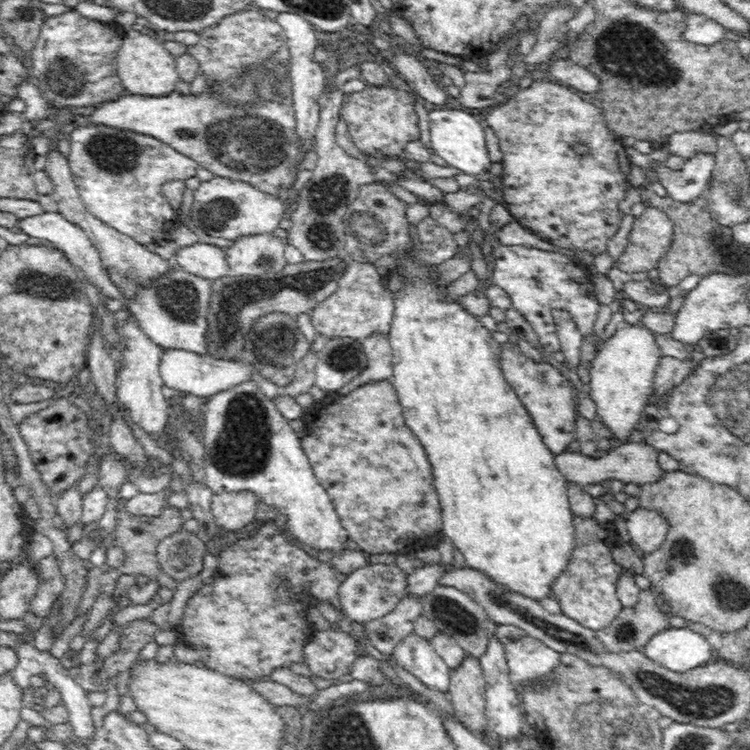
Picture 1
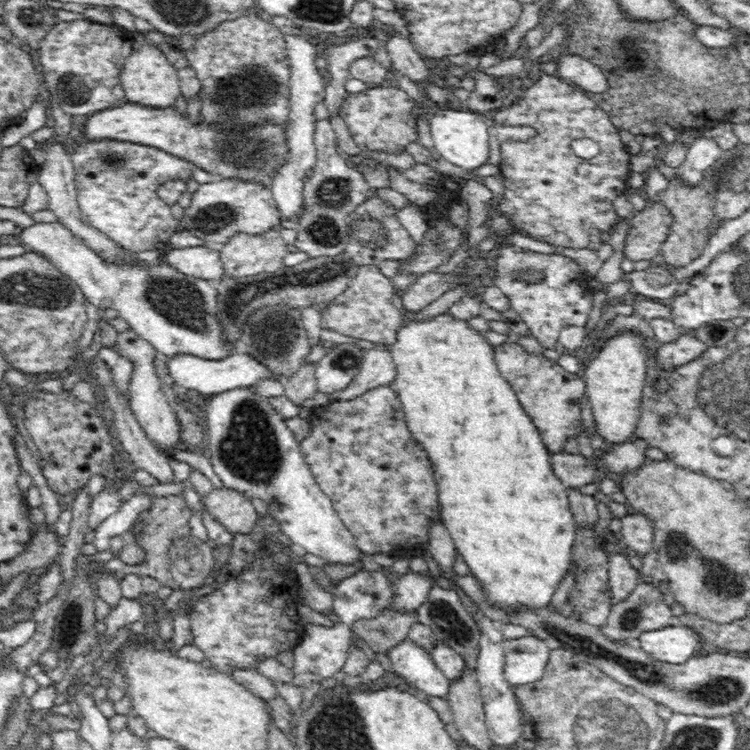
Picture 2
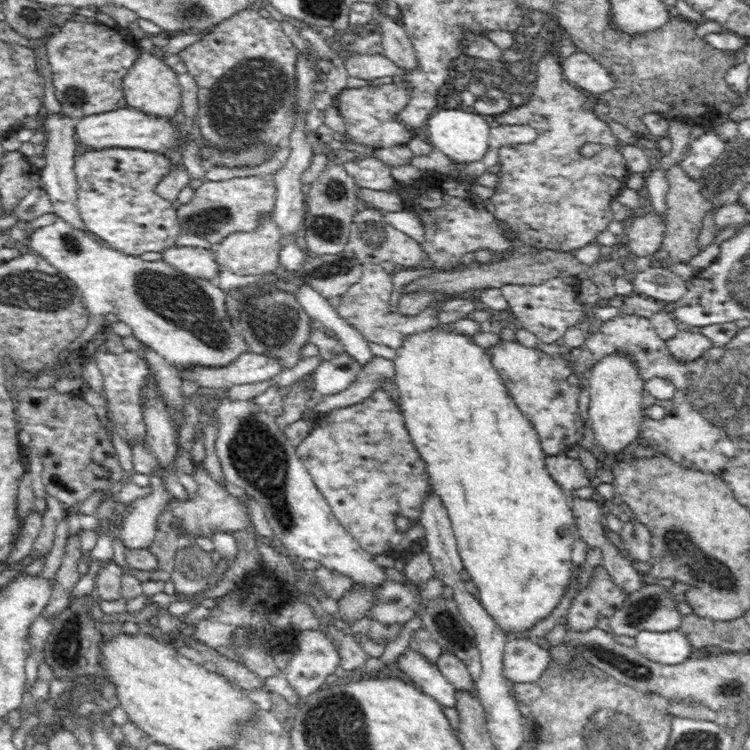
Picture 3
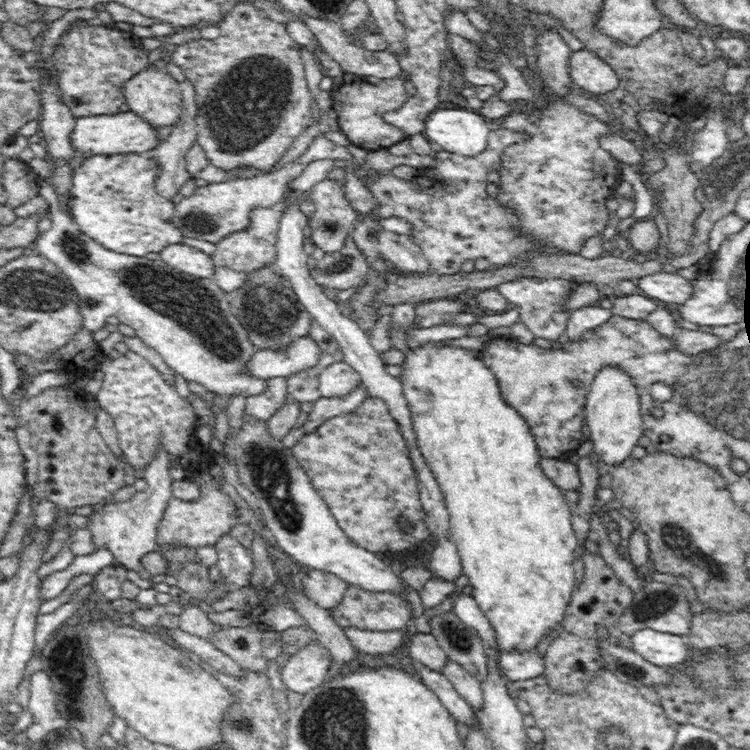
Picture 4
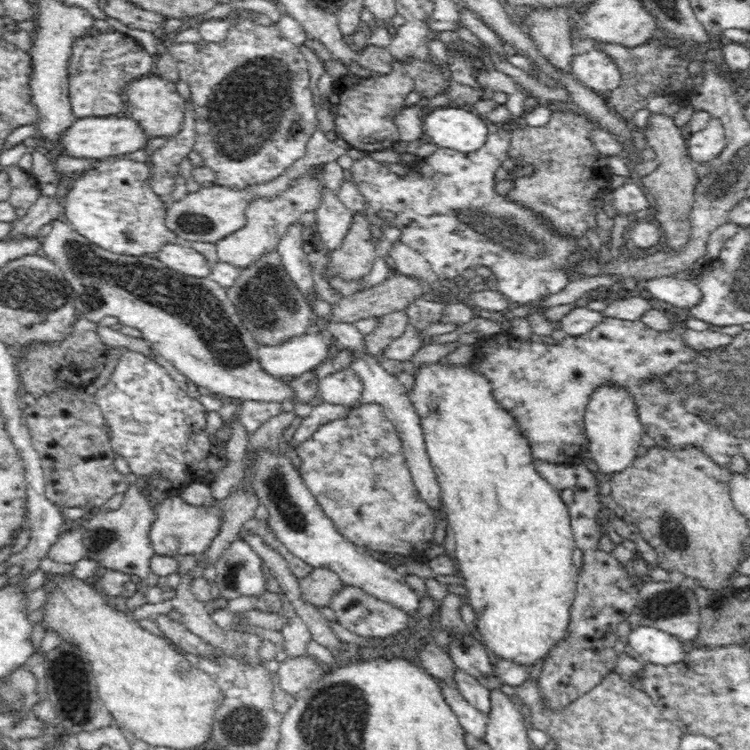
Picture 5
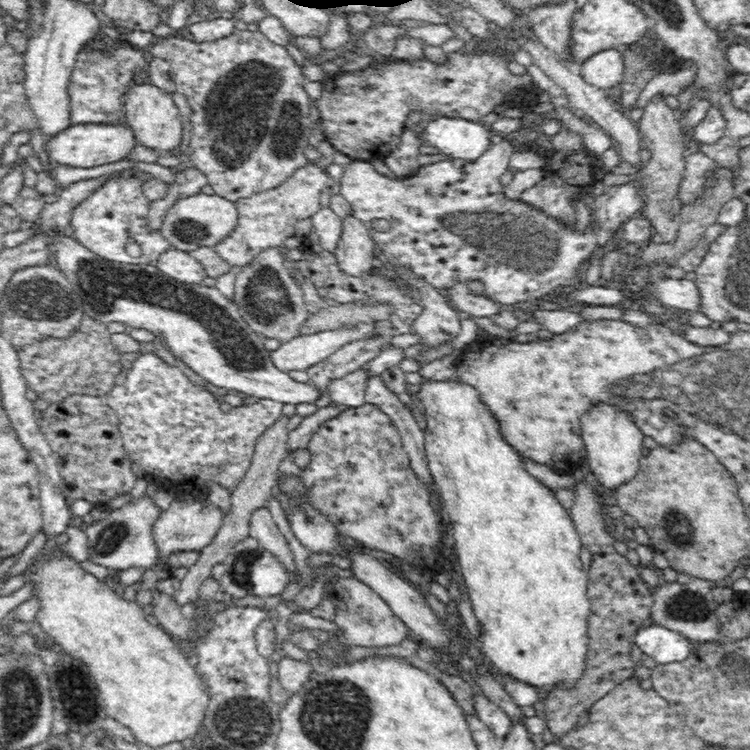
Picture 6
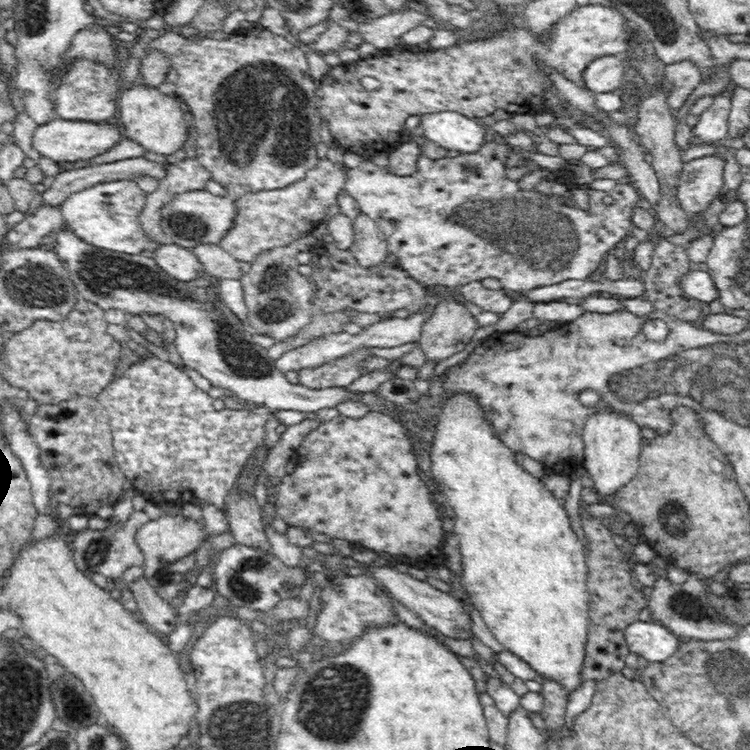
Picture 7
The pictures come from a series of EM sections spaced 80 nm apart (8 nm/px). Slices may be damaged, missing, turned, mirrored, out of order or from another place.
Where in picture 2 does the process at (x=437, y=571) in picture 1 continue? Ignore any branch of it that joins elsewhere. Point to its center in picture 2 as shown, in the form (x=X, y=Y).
(x=412, y=589)

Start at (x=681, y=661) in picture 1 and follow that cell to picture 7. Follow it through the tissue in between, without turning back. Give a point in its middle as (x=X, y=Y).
(x=653, y=642)

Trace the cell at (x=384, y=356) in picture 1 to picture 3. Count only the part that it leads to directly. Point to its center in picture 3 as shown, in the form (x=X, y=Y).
(x=369, y=380)

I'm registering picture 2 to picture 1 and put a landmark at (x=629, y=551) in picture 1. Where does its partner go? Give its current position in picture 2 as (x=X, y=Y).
(x=624, y=545)

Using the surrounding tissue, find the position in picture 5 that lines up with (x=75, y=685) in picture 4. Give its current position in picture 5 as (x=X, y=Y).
(x=75, y=685)

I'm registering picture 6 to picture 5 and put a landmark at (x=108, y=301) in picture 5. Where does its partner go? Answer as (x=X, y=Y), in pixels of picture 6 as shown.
(x=116, y=309)

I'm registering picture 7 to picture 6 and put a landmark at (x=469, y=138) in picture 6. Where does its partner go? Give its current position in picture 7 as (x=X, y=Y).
(x=469, y=135)

